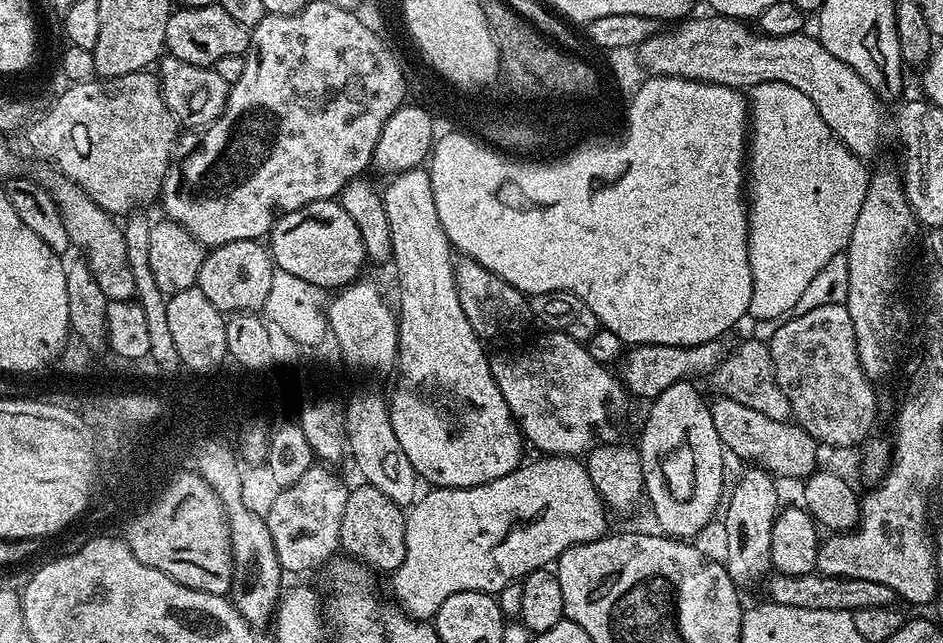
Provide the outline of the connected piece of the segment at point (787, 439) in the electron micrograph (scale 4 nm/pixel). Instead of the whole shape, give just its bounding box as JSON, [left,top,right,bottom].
[710,396,818,482]

